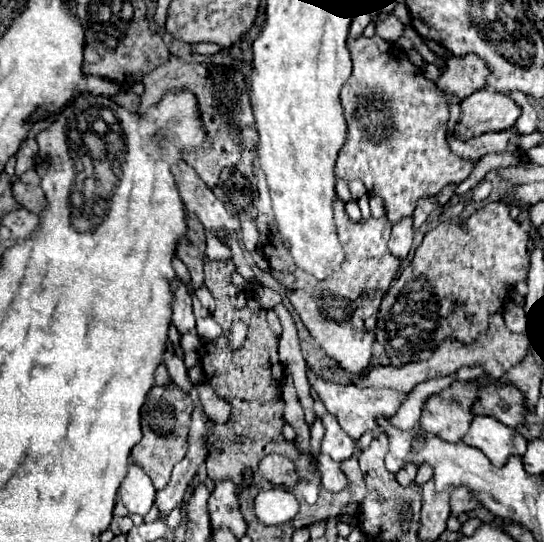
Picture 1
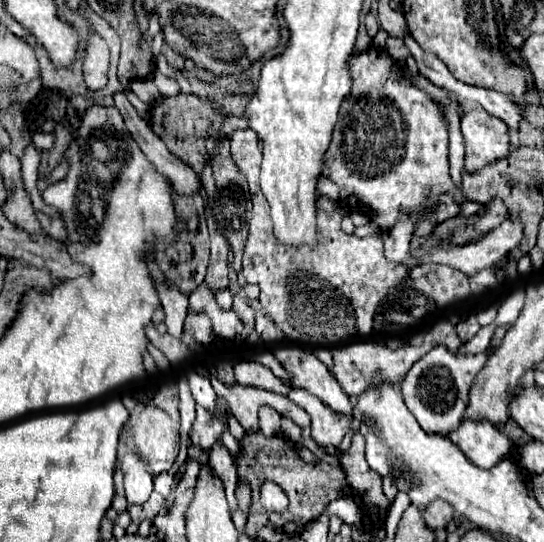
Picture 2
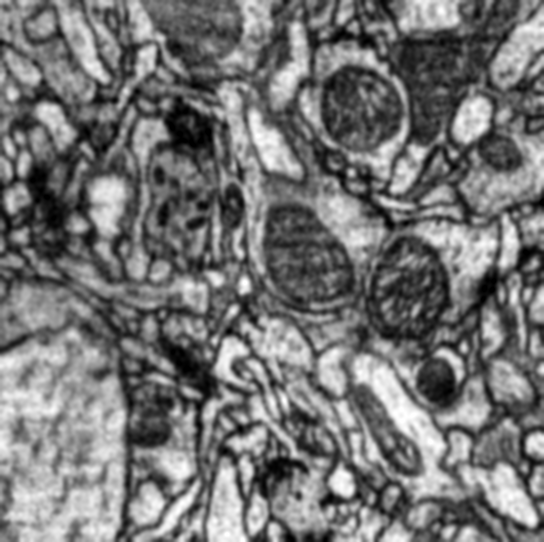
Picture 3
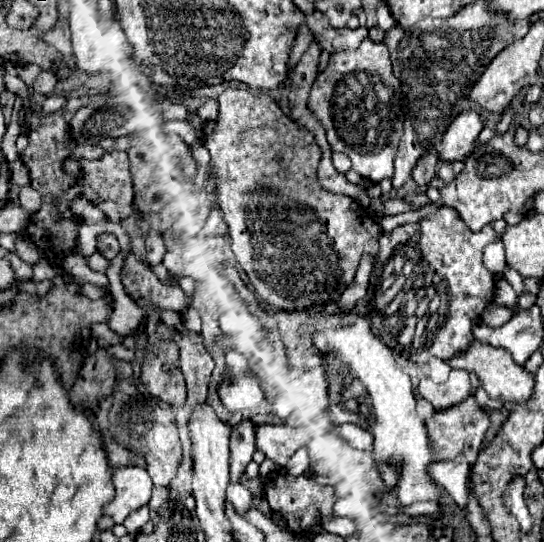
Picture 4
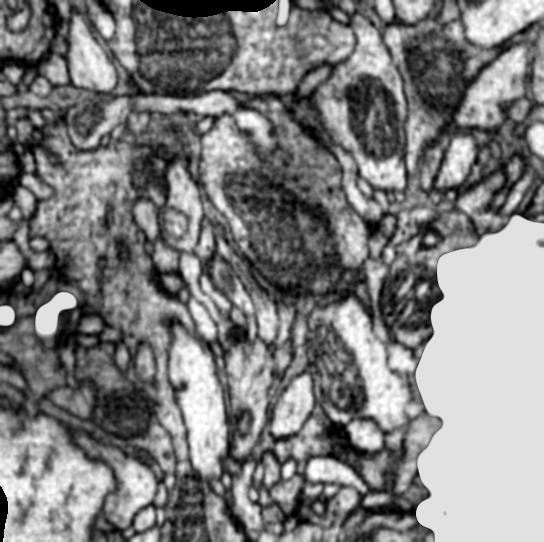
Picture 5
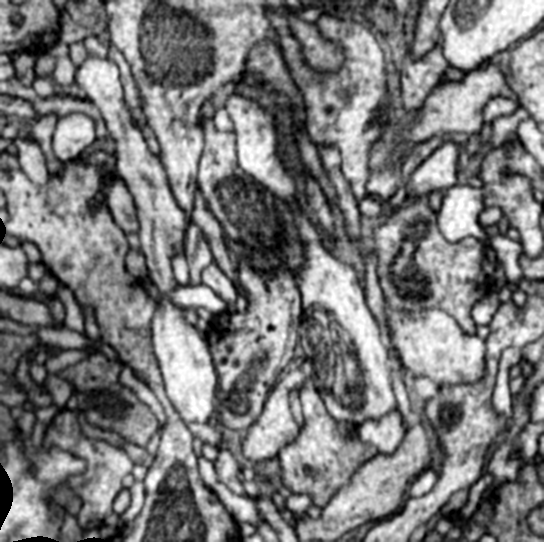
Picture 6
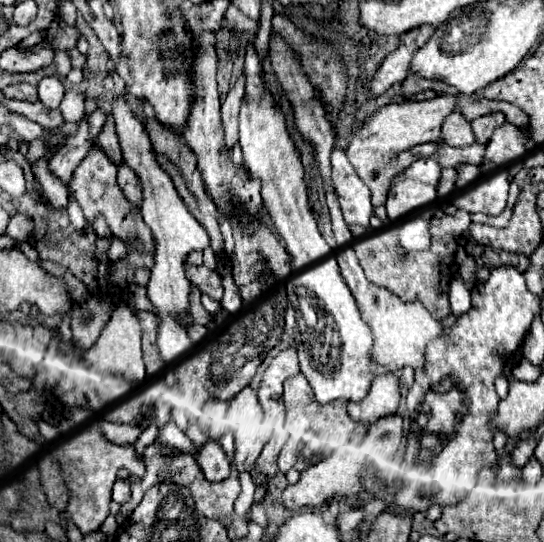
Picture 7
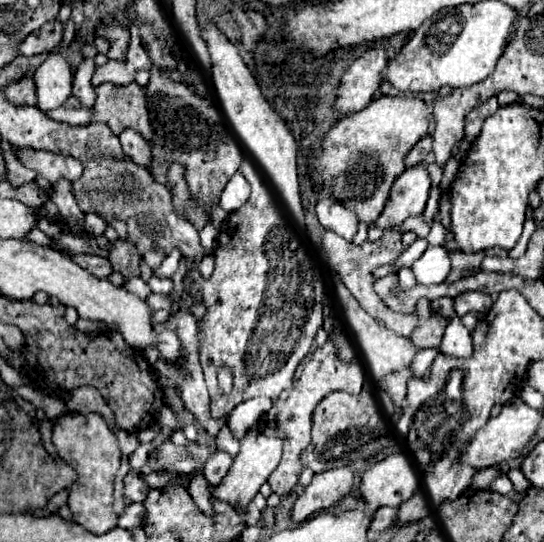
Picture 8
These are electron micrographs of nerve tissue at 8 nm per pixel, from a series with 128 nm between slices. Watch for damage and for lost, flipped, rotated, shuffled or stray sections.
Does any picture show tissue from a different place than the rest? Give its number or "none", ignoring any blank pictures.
none

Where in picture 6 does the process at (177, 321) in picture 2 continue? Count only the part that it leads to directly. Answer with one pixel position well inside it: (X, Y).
(121, 203)

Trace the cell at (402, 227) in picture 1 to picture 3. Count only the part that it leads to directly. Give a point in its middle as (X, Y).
(438, 67)

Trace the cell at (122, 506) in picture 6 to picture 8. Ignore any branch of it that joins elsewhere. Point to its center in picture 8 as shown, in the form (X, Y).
(135, 489)

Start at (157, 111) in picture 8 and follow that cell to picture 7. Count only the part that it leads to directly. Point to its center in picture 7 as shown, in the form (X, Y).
(231, 107)

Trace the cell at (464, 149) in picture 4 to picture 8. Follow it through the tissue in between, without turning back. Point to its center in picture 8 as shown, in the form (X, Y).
(410, 194)

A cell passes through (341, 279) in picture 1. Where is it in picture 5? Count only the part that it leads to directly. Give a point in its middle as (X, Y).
(291, 221)

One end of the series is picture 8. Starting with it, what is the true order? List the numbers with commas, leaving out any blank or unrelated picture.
8, 7, 6, 5, 4, 3, 2, 1

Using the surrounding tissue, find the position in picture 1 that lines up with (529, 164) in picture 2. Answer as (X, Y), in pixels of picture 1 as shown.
(523, 143)

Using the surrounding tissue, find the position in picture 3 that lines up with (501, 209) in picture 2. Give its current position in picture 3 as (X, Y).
(498, 171)

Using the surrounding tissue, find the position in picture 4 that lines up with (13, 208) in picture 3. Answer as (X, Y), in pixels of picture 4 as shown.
(12, 189)

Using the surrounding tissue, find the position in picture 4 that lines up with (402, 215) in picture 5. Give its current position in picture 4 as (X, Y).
(386, 203)

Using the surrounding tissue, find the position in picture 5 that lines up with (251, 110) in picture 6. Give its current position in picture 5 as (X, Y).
(250, 105)

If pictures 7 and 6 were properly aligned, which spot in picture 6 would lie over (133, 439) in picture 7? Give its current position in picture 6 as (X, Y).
(135, 445)

